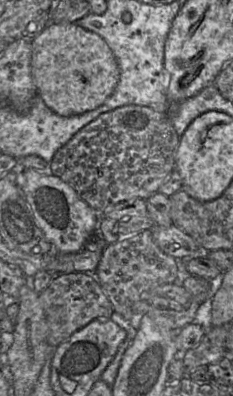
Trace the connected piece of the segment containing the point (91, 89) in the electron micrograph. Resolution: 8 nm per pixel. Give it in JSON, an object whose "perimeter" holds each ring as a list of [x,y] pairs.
{"perimeter":[[[49,23],[32,40],[31,74],[38,95],[60,116],[73,116],[101,106],[115,91],[120,69],[115,55],[98,34],[76,23]]]}

